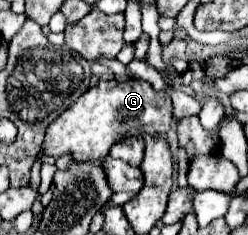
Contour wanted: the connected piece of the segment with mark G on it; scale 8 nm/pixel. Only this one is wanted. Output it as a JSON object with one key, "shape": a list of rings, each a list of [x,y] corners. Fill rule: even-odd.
{"shape":[[[142,79],[100,81],[84,95],[80,95],[80,99],[70,109],[66,109],[56,121],[48,125],[42,151],[54,159],[70,155],[70,161],[74,163],[98,161],[108,157],[108,151],[116,141],[122,141],[126,137],[164,135],[170,131],[170,125],[172,103],[170,99],[158,99],[158,93],[150,87],[150,83]]]}

